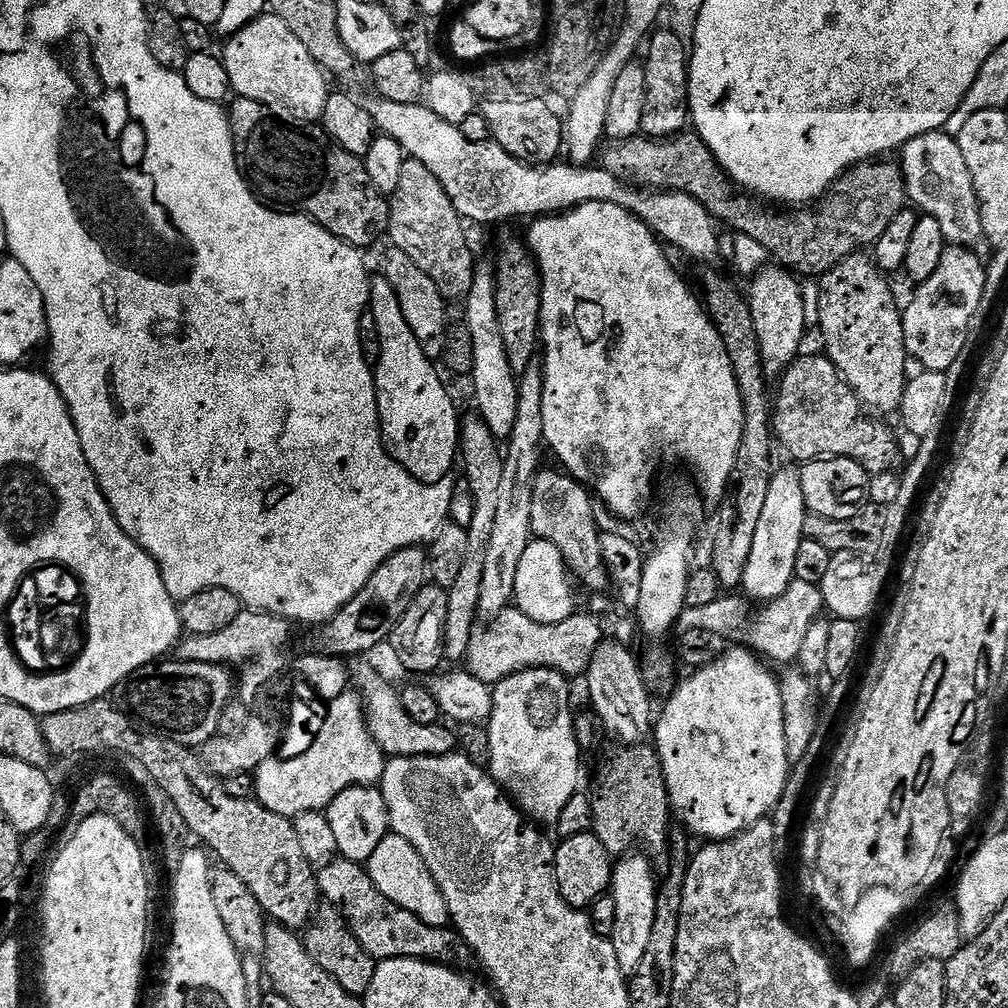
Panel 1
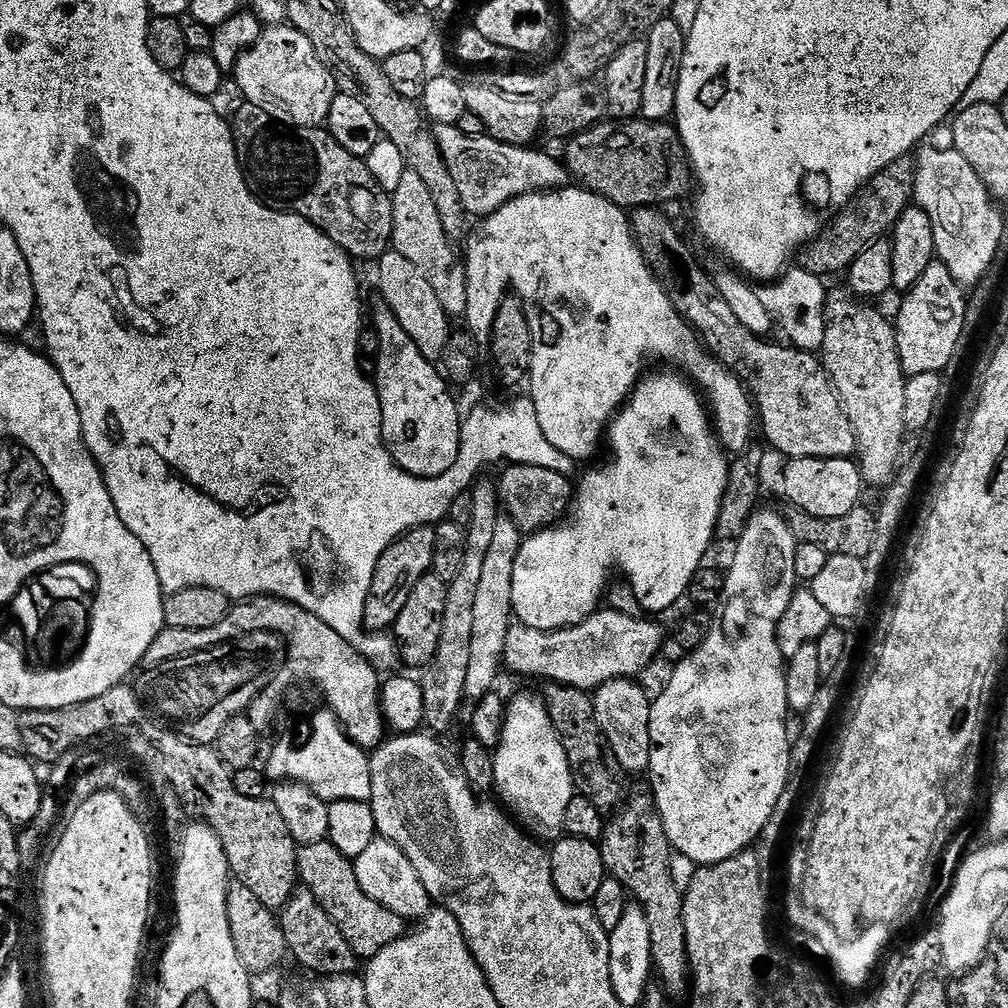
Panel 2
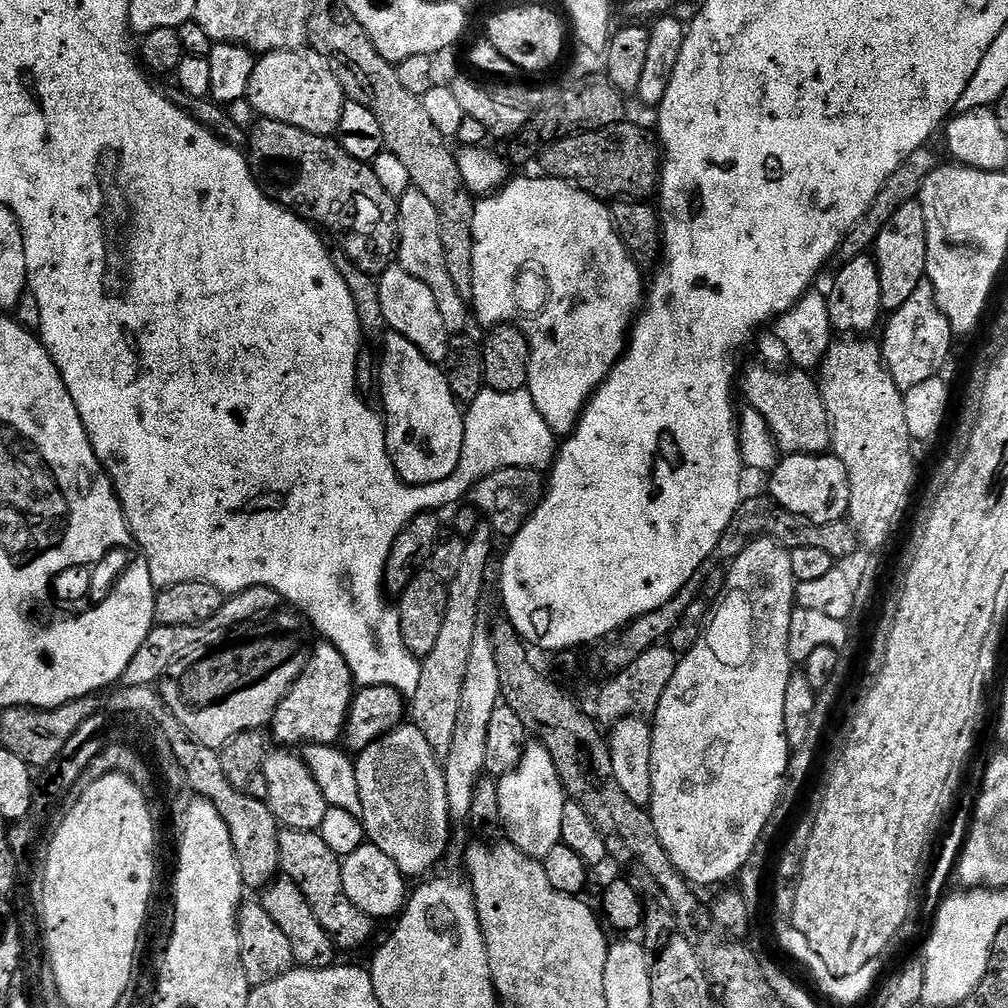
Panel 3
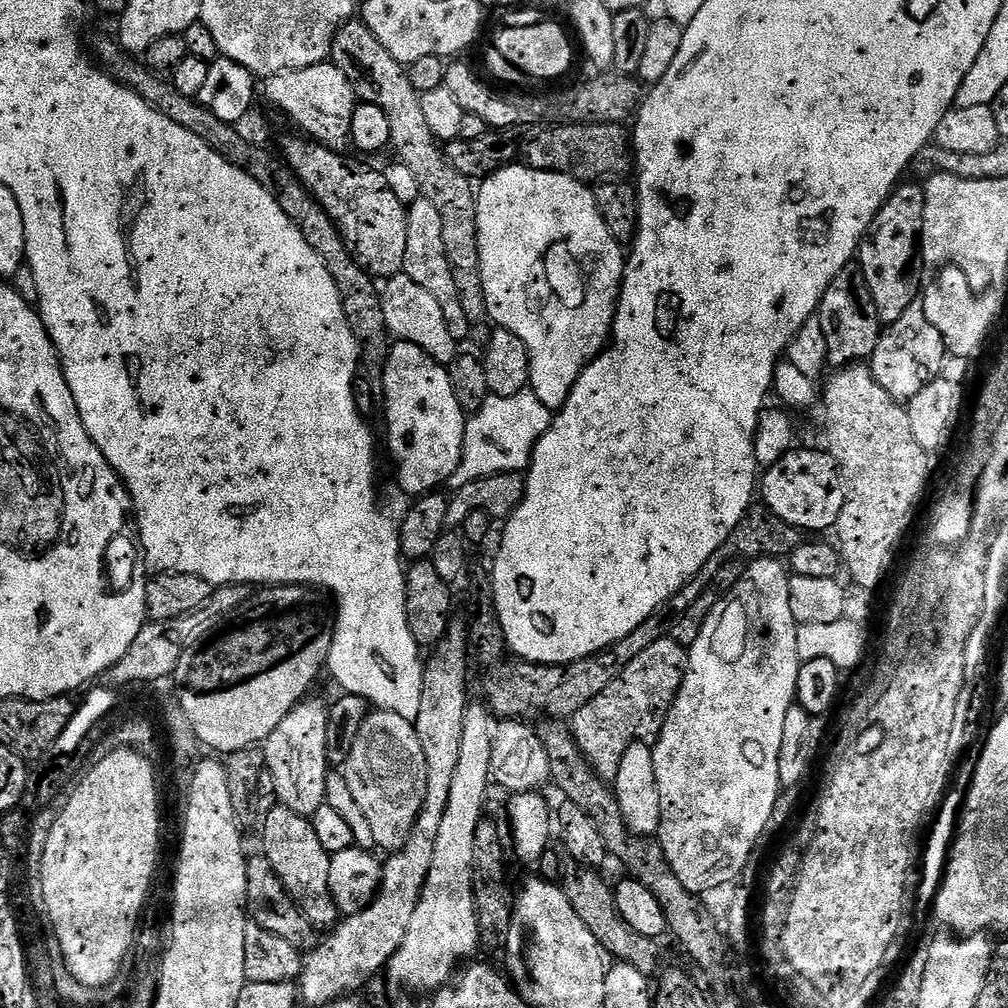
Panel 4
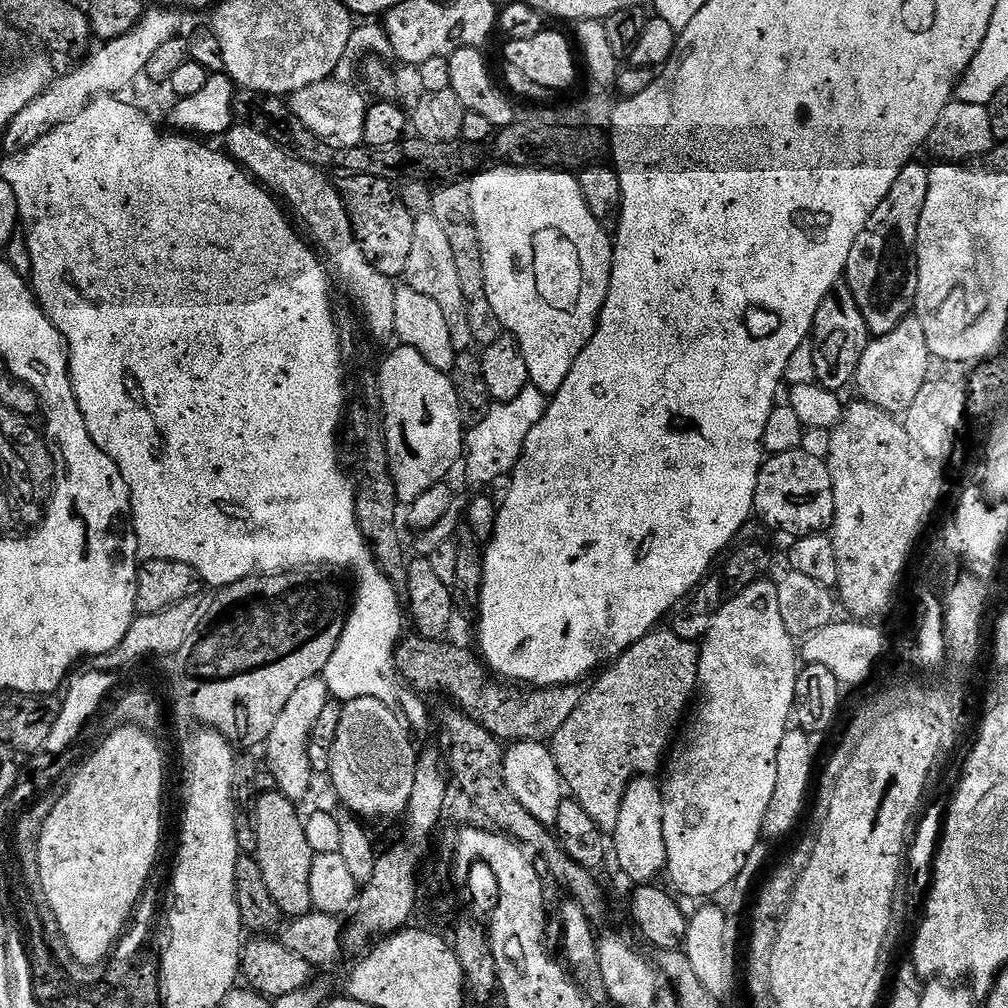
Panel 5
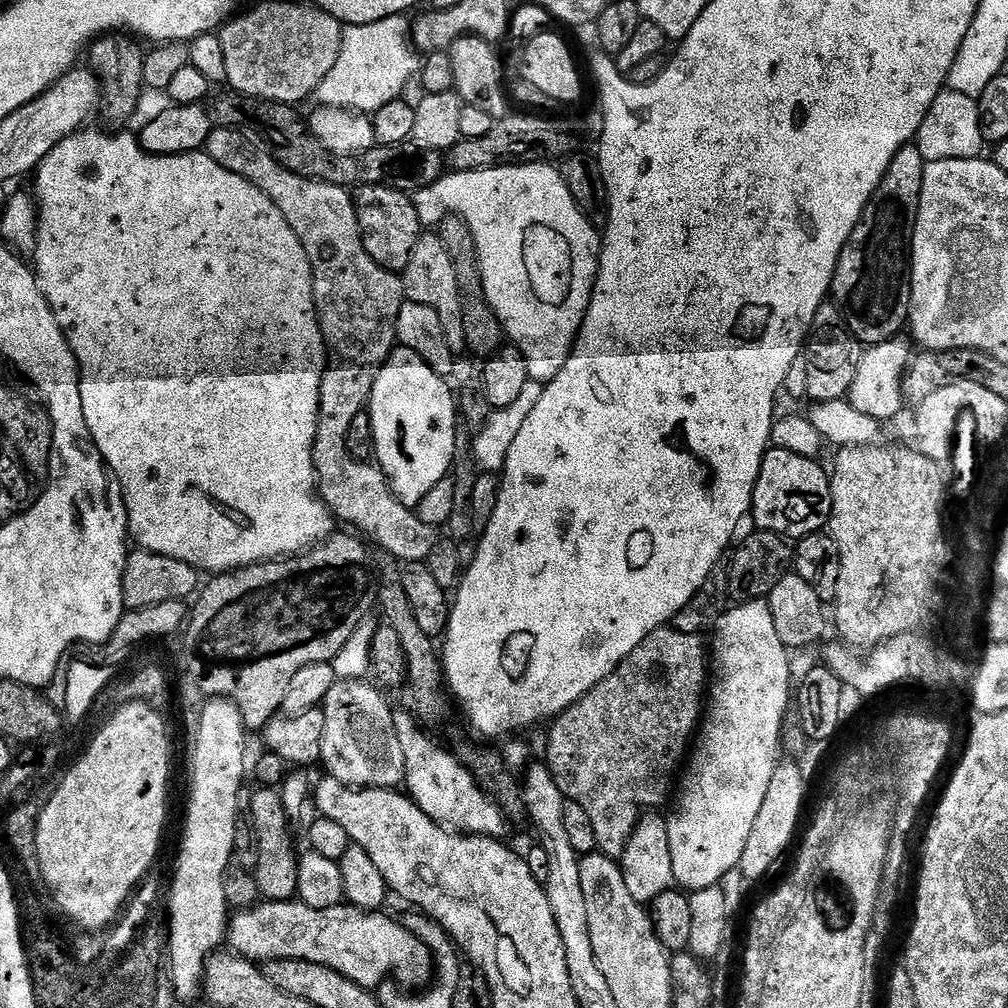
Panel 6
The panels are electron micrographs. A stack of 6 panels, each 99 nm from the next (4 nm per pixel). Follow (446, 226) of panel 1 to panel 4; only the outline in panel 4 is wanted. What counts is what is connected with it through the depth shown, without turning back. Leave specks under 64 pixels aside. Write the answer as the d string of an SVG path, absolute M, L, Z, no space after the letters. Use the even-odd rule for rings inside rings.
M421 198L407 205L407 210L406 258L403 275L414 278L418 286L422 286L429 294L434 294L434 298L438 298L438 306L442 306L442 314L446 317L446 326L450 326L450 338L464 342L470 331L470 325L462 310L462 302L458 302L454 274L446 258L446 246L442 242L442 217L438 214L438 206Z

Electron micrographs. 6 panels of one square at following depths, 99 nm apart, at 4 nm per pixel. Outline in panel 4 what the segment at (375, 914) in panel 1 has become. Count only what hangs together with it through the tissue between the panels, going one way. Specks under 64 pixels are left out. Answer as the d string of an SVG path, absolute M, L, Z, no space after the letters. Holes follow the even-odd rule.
M273 806L267 809L262 820L264 828L264 848L262 854L270 862L274 874L286 886L288 896L304 911L306 918L317 930L331 930L336 927L342 914L336 909L334 898L330 894L330 862L329 852L322 850L322 842L318 842L318 834L314 834L314 826L307 816L294 814L294 810Z

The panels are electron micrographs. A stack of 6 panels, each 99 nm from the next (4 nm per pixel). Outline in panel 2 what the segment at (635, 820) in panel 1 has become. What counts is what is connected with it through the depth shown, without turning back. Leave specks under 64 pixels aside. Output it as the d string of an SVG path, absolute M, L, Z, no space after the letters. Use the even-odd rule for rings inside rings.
M648 794L630 796L619 805L615 813L617 816L605 823L604 838L599 841L600 853L607 875L622 882L629 897L646 914L646 922L650 925L650 950L655 975L667 992L669 1000L679 1002L690 992L684 892L672 877L674 853L671 842L666 838L666 830L662 826L655 799Z

